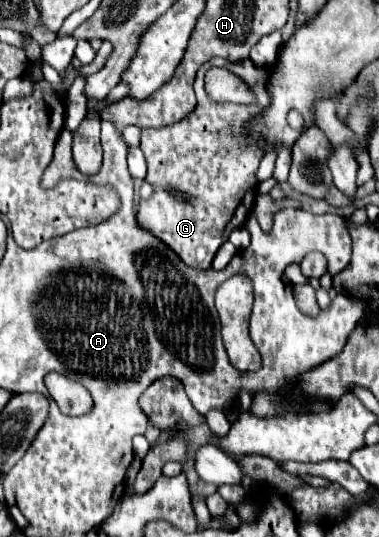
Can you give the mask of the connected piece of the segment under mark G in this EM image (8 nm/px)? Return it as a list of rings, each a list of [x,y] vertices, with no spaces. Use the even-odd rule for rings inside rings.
[[[197,83],[197,93],[199,93],[197,97],[199,97],[201,113],[191,113],[191,117],[185,117],[179,123],[141,133],[141,151],[145,153],[145,159],[149,163],[149,181],[155,187],[155,193],[149,199],[140,202],[138,223],[147,233],[155,235],[169,249],[173,249],[175,255],[183,263],[187,263],[191,269],[207,271],[207,269],[211,269],[211,263],[213,263],[217,249],[227,241],[233,227],[237,227],[233,223],[233,221],[237,221],[235,211],[243,203],[245,189],[247,189],[245,217],[253,207],[255,189],[257,189],[255,171],[257,171],[259,161],[263,157],[263,147],[247,147],[247,139],[241,137],[239,141],[235,141],[235,151],[223,151],[223,143],[229,141],[229,137],[225,137],[227,127],[247,123],[247,119],[251,119],[251,115],[255,115],[255,111],[253,111],[255,103],[241,105],[241,103],[215,103],[215,101],[211,101],[211,113],[209,113],[209,107],[205,103],[205,101],[209,101],[205,95],[205,87],[201,87],[199,83]],[[165,187],[177,187],[181,191],[195,195],[195,203],[179,203],[177,199],[173,199],[171,195],[165,193]]]

